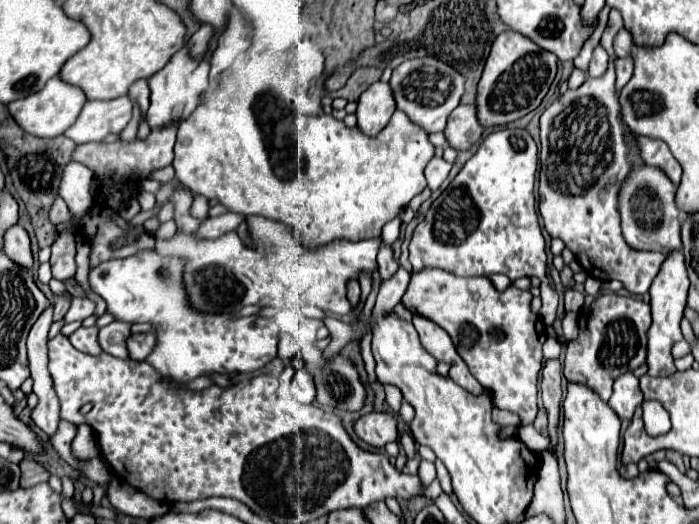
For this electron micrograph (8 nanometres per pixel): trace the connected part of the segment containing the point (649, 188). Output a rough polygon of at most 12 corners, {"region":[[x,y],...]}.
{"region":[[636,164],[622,184],[622,236],[682,250],[676,186]]}

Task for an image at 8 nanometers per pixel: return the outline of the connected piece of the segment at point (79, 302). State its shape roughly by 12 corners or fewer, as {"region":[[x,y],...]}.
{"region":[[74,298],[66,322],[94,316],[96,304],[88,298]]}

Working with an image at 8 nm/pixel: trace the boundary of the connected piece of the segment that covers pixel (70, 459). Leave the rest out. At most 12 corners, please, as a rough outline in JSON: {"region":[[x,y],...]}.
{"region":[[60,420],[50,444],[74,470],[80,472],[80,460],[70,448],[76,426]]}

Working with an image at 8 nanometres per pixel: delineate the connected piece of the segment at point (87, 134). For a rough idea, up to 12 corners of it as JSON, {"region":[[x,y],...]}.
{"region":[[128,96],[90,100],[66,130],[76,144],[120,134],[132,118]]}

